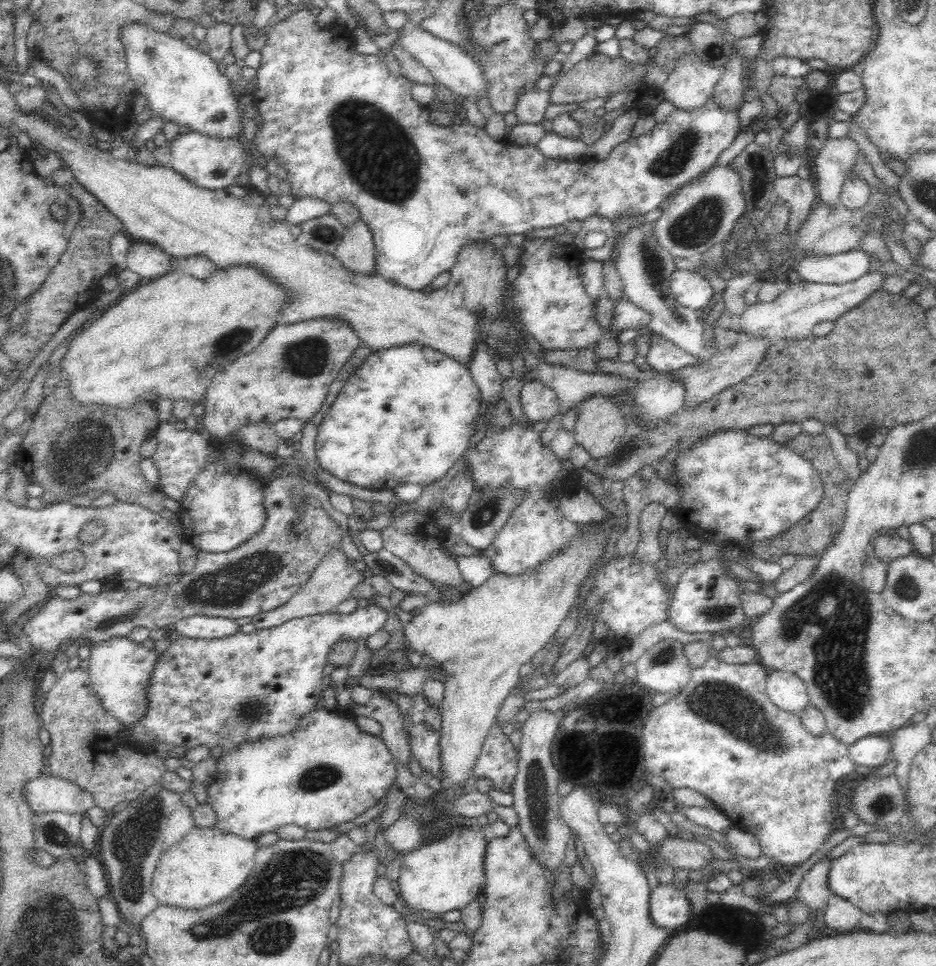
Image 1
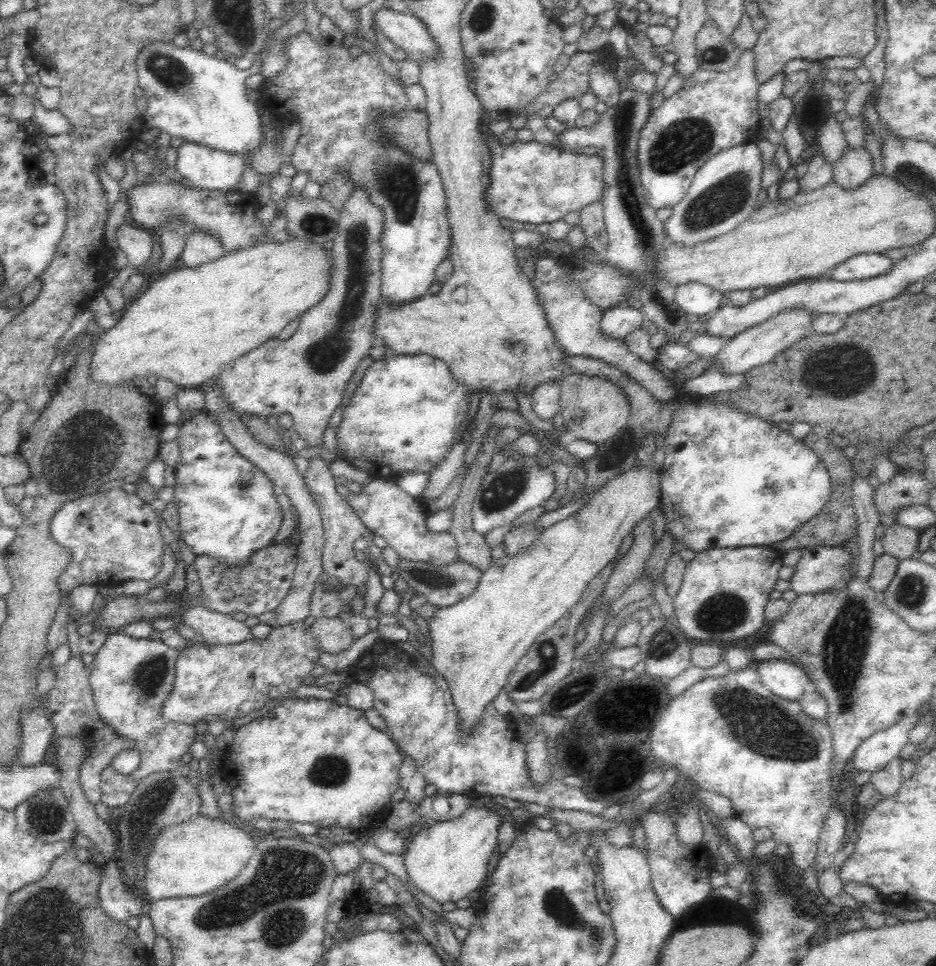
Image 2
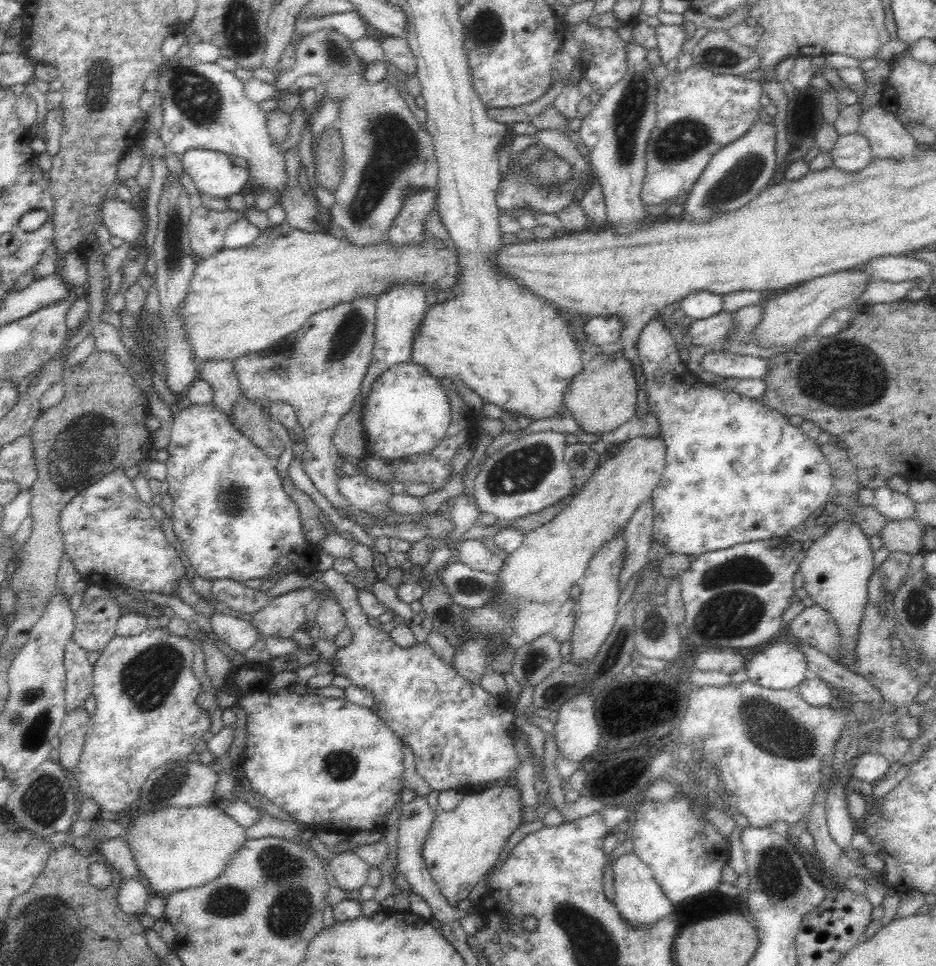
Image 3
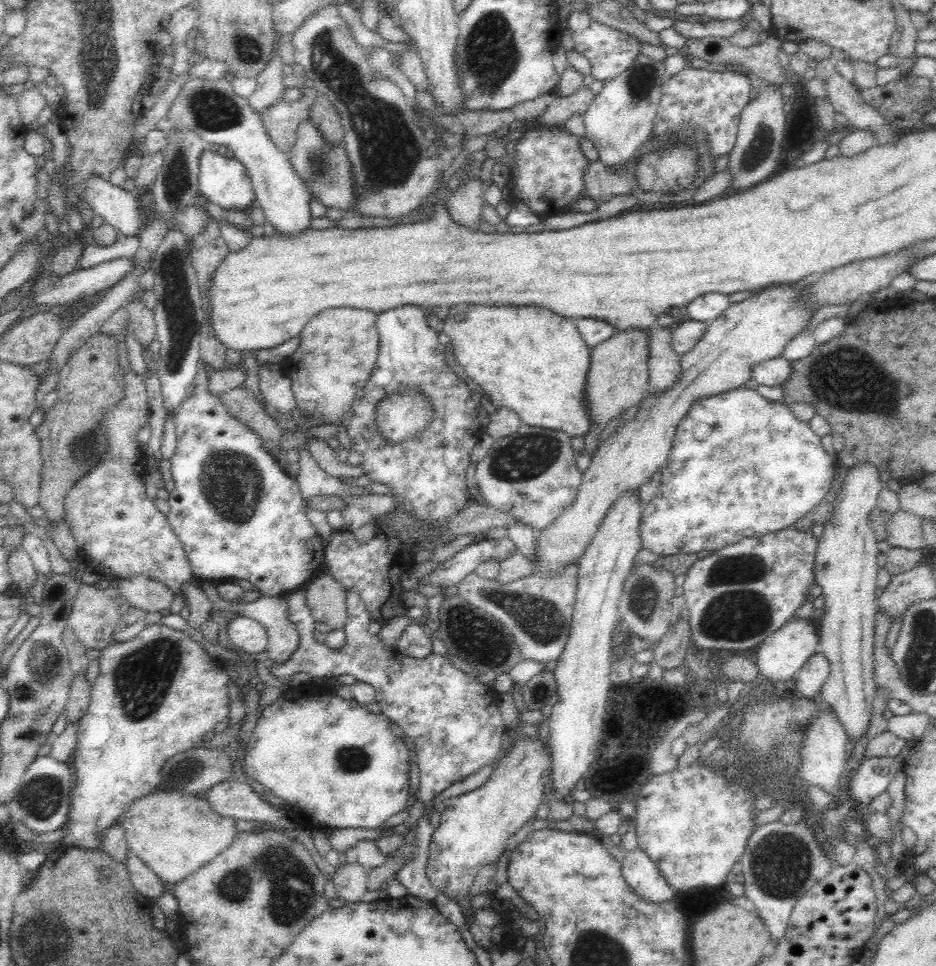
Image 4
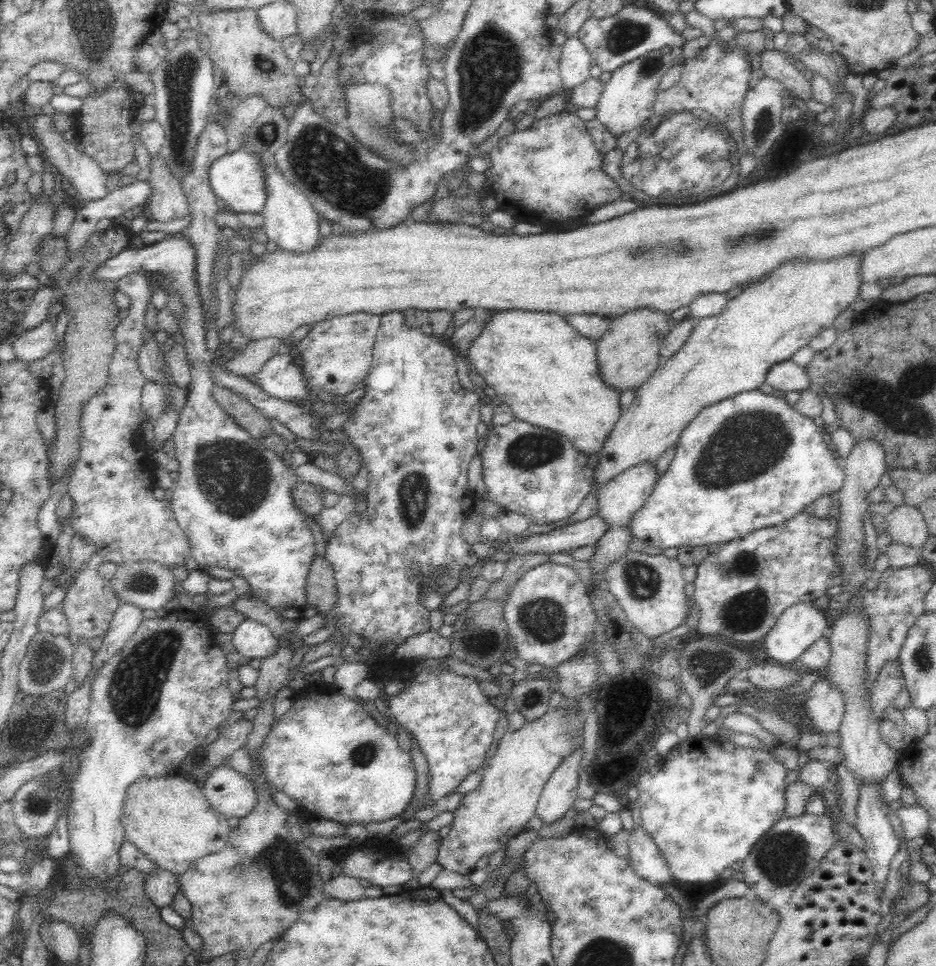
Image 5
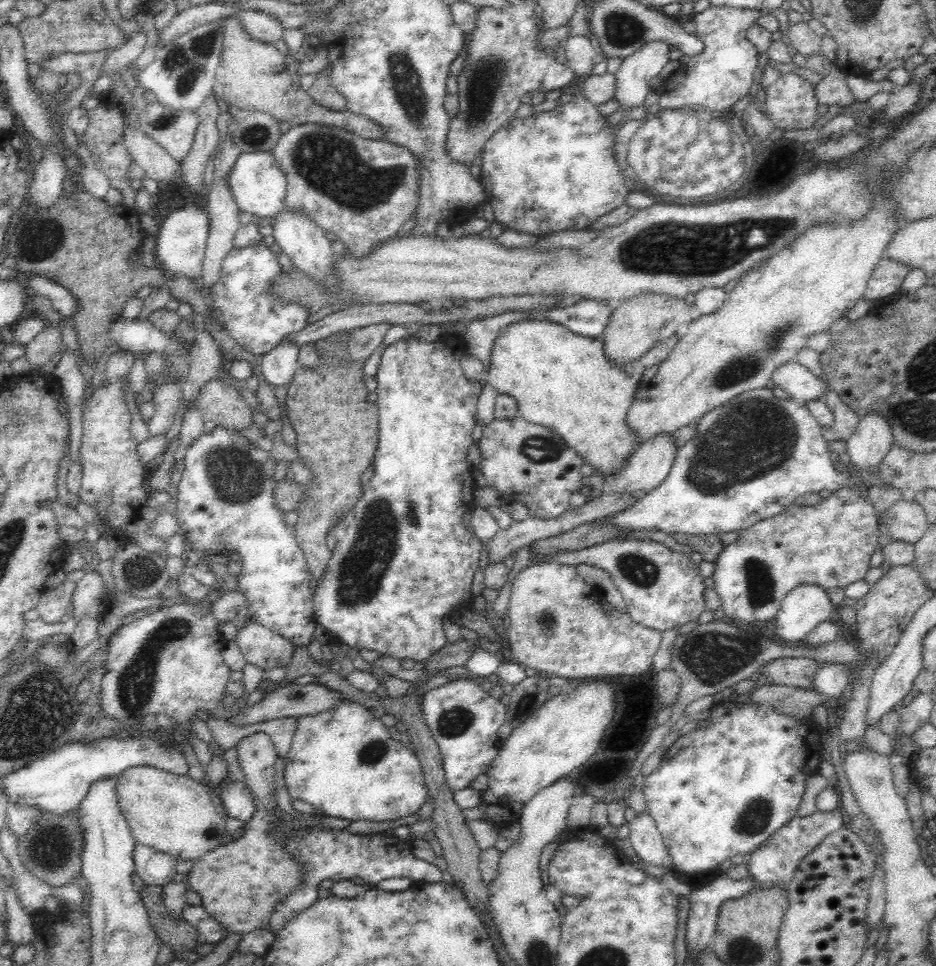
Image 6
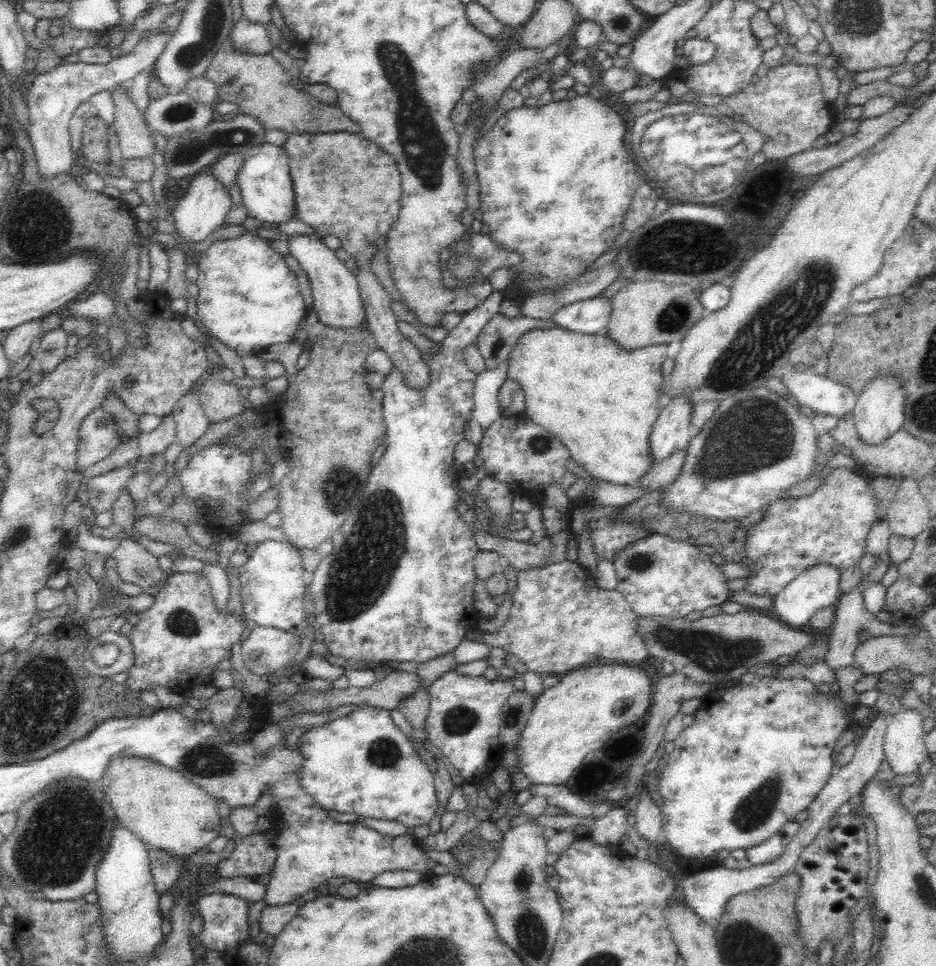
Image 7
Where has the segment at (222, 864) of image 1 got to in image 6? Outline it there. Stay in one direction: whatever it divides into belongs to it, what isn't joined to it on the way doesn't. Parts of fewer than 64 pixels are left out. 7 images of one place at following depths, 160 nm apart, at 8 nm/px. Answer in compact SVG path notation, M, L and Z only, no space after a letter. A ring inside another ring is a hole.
M133 766L119 775L117 803L135 842L150 846L175 860L191 861L223 844L226 816L218 813L206 787L187 774L174 774L153 766Z

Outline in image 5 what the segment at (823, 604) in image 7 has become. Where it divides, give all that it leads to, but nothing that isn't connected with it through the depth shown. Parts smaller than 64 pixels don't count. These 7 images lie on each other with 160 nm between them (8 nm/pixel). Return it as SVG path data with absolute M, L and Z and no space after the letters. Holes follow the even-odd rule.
M812 601L790 606L778 618L777 624L764 637L763 644L766 650L766 660L780 663L780 665L797 664L803 652L806 652L819 638L826 636L826 632L828 631L828 622L826 619L826 612L824 610L820 612L818 608L812 605Z

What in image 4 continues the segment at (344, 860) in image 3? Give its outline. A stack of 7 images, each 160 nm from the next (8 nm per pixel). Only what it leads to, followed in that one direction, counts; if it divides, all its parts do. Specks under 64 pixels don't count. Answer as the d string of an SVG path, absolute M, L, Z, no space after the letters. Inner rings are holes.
M359 863L336 866L333 883L339 902L358 903L367 892L368 870Z

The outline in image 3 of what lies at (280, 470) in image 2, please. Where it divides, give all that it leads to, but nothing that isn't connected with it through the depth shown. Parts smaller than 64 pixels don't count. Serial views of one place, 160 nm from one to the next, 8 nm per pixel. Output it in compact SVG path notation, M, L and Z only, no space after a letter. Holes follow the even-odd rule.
M220 360L206 362L198 369L198 377L204 380L213 389L212 406L216 406L228 419L234 422L234 406L240 398L240 388L237 382L233 362ZM308 586L274 597L267 607L252 614L254 626L258 627L265 637L282 636L282 638L290 638L296 629L306 626L306 606L314 600L317 591L317 587Z

